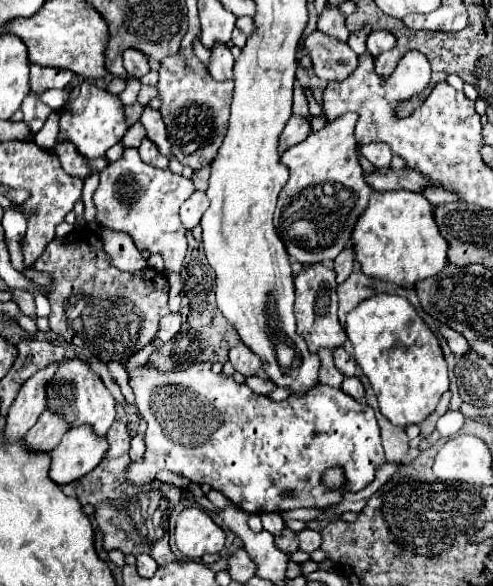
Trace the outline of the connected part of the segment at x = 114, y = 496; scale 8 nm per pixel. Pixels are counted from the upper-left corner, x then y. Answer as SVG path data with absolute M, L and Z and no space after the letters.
M116 421L108 431L108 451L100 465L92 469L88 475L80 477L74 483L64 487L68 497L74 497L80 503L90 503L94 507L96 523L104 535L104 549L112 551L118 549L124 555L140 555L148 553L160 567L166 563L174 563L176 555L168 545L168 515L170 507L182 499L180 489L162 481L150 481L144 485L132 485L126 479L126 467L130 463L130 433L124 421Z

